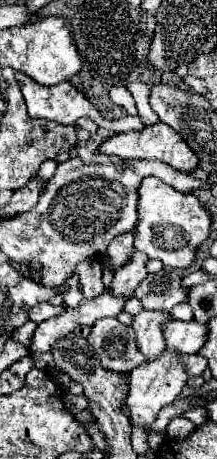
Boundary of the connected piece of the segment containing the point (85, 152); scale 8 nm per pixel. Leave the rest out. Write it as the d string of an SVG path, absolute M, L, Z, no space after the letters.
M77 130L77 156L85 162L85 164L91 164L91 162L99 162L99 164L113 164L117 158L115 156L105 156L99 152L99 144L103 142L103 138L99 134L89 134L87 130Z

